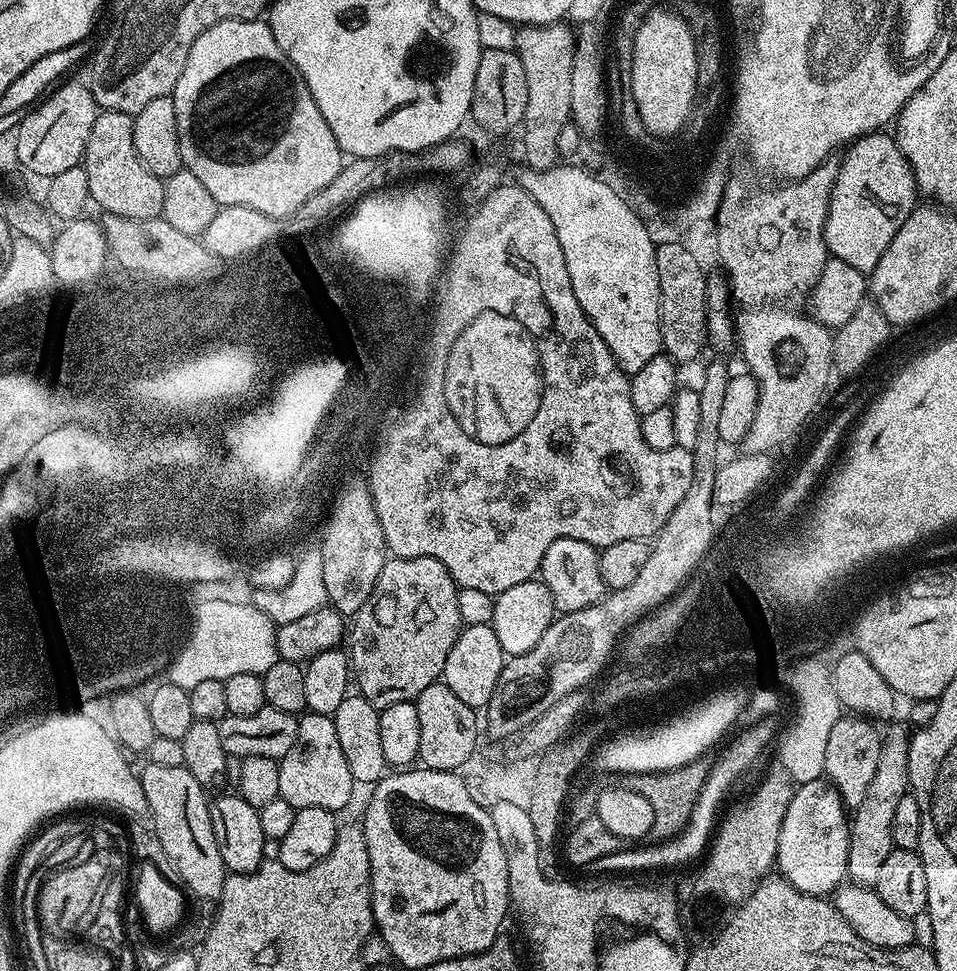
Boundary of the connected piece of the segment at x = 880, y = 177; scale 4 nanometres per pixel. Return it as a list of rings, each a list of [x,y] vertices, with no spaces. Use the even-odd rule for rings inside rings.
[[[884,130],[853,140],[843,156],[830,194],[824,241],[829,257],[846,262],[846,266],[854,266],[854,270],[871,274],[874,266],[878,266],[878,258],[886,254],[886,246],[894,242],[894,234],[902,230],[902,222],[906,222],[912,209],[917,207],[916,179],[910,162],[896,144],[895,135]]]

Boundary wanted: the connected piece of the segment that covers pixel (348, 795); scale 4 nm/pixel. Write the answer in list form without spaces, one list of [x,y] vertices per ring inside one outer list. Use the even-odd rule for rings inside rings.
[[[308,712],[299,717],[298,738],[293,748],[280,757],[278,763],[279,799],[295,808],[318,806],[339,813],[352,800],[354,781],[346,766],[342,746],[338,746],[338,730],[334,730],[331,716]]]

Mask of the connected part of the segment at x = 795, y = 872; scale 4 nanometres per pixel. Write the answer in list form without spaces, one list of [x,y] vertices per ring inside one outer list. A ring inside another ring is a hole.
[[[826,778],[811,780],[799,785],[786,806],[786,818],[782,818],[782,830],[778,838],[775,867],[779,875],[790,882],[802,894],[827,897],[835,893],[848,875],[848,851],[850,850],[850,816],[838,790]]]

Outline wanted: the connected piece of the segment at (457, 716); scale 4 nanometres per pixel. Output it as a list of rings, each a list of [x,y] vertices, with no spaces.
[[[437,682],[426,686],[414,701],[418,710],[420,751],[418,760],[421,765],[439,772],[456,772],[463,769],[477,755],[476,716],[477,709],[466,706],[450,686]]]

